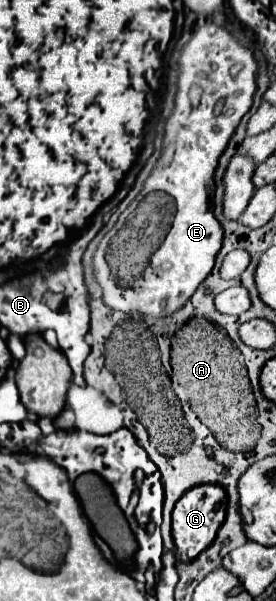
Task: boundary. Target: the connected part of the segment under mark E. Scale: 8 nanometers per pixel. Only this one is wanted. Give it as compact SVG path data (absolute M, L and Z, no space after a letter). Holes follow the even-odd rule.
M202 17L197 18L193 26L192 39L187 39L183 26L182 35L167 64L178 70L175 82L177 91L173 94L174 109L166 119L163 137L164 147L174 147L174 157L170 163L158 163L138 195L143 200L150 191L161 191L173 198L175 214L168 239L164 239L164 243L154 251L150 263L142 271L142 277L138 277L132 287L116 285L104 259L106 245L98 245L92 257L94 279L102 289L104 305L124 313L150 315L154 319L182 309L182 305L196 293L198 285L214 267L214 257L222 245L222 227L210 211L210 197L204 195L214 191L212 177L218 157L226 149L236 125L250 109L252 95L256 91L256 63L252 53L236 43L236 39L222 25L213 22L202 25ZM204 91L220 99L202 99ZM228 109L232 109L230 115L226 115Z

